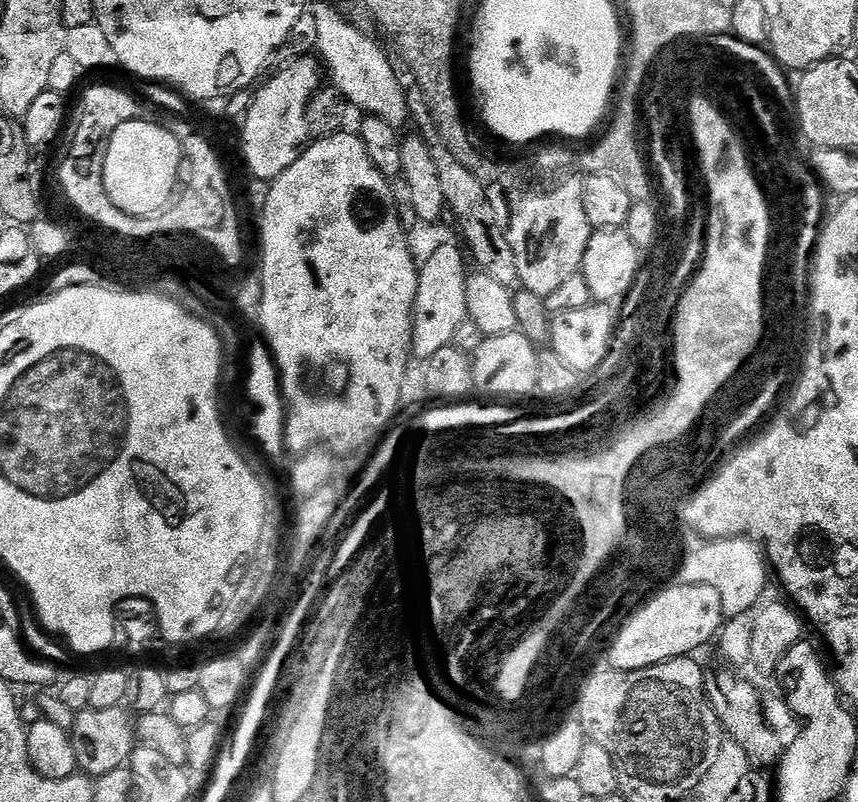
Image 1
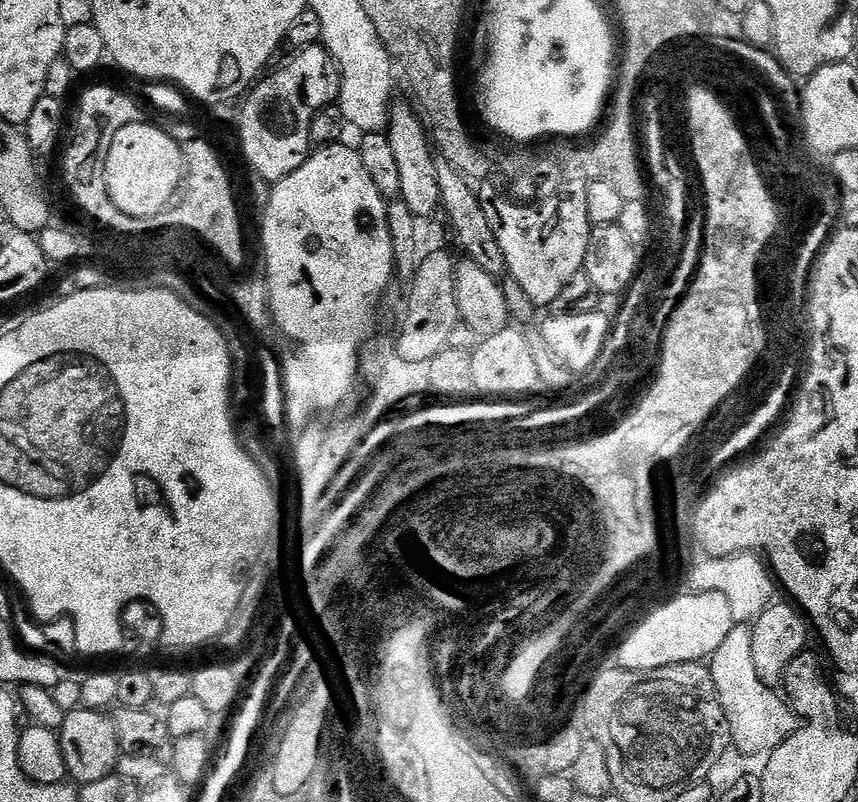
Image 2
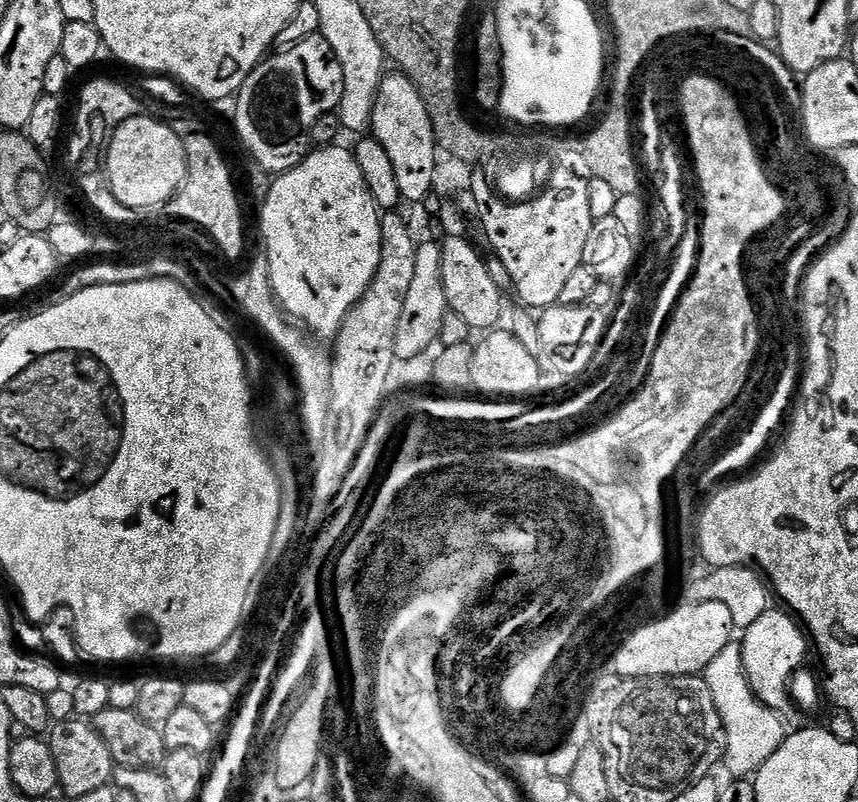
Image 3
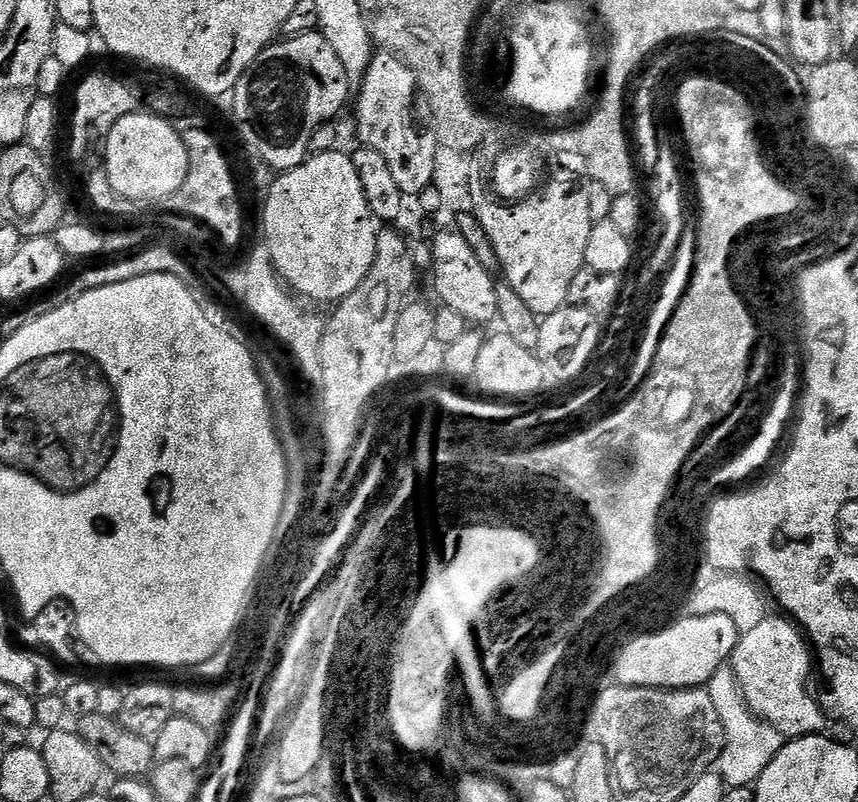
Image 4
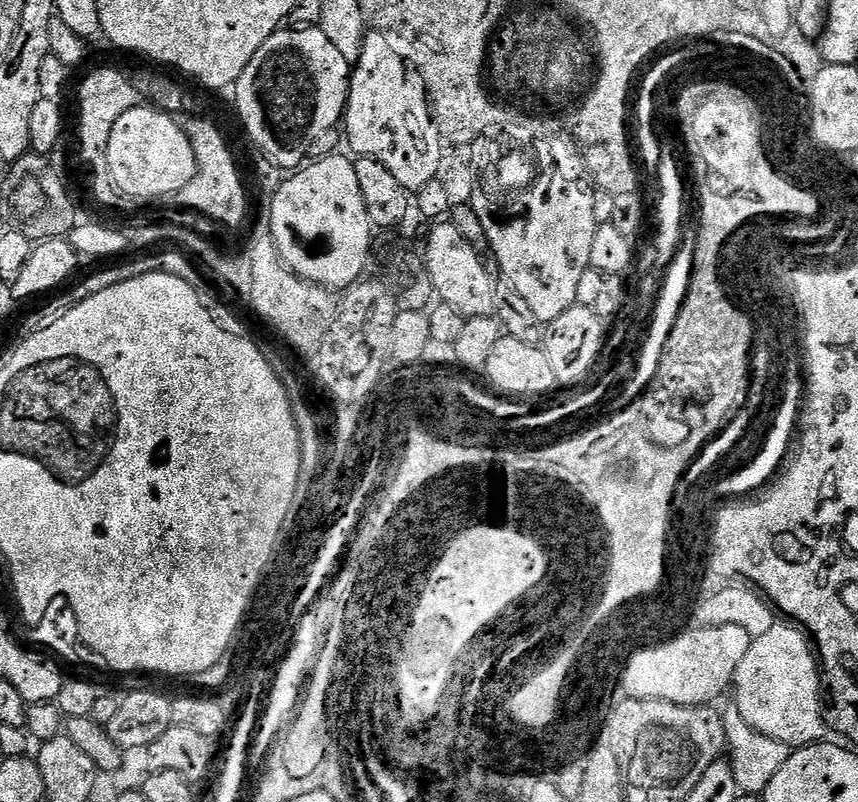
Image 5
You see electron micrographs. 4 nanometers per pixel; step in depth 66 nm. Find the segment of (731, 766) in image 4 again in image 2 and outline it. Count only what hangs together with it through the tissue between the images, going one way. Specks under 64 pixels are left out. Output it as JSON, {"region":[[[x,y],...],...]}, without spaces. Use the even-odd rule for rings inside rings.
{"region":[[[733,625],[725,641],[709,657],[708,667],[719,704],[728,720],[729,739],[734,748],[748,756],[766,756],[800,728],[802,722],[788,702],[771,685],[758,678],[754,667],[753,634],[749,625]]]}

